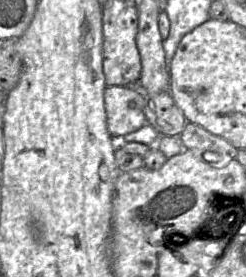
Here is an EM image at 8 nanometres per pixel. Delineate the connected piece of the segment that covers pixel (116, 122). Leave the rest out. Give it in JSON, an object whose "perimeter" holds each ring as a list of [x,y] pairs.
{"perimeter":[[[107,86],[104,105],[107,128],[112,137],[137,131],[146,123],[145,94],[138,88]]]}

